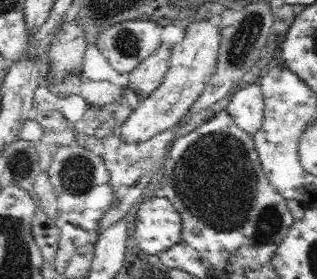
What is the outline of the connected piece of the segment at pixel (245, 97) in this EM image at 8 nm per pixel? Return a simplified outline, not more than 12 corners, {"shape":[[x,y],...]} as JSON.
{"shape":[[258,83],[236,91],[226,111],[253,135],[262,127]]}

